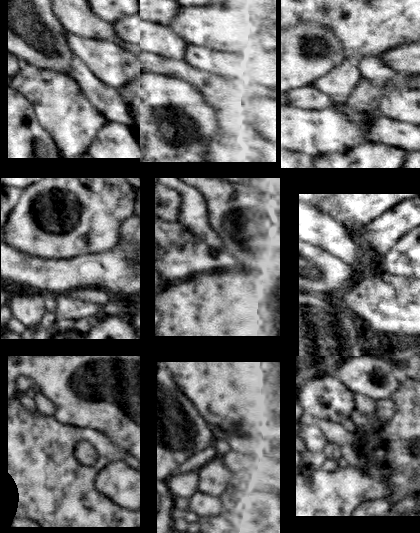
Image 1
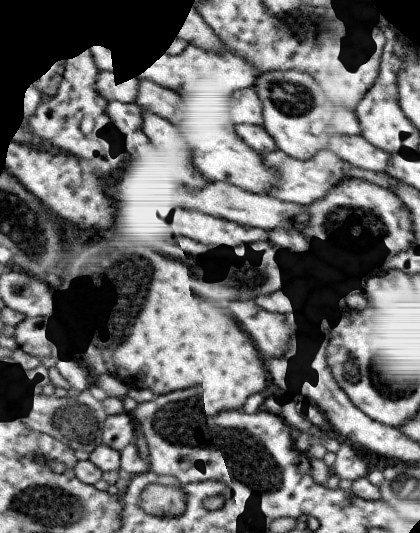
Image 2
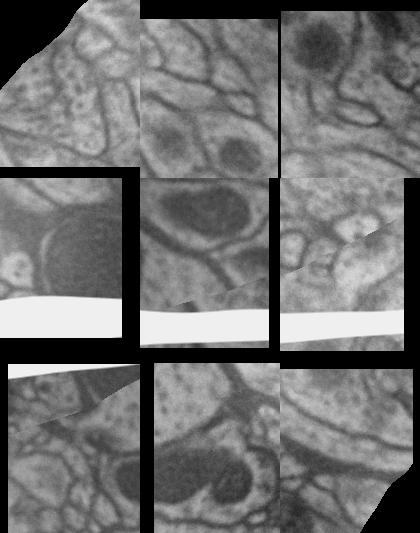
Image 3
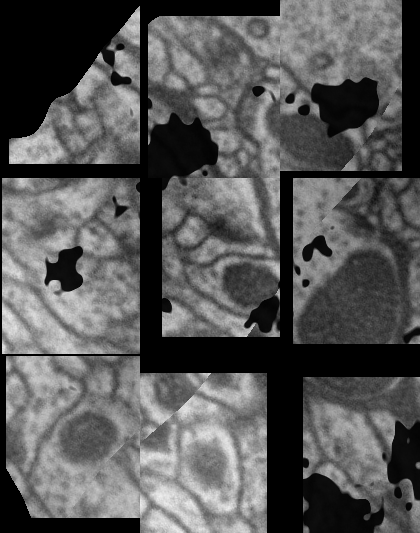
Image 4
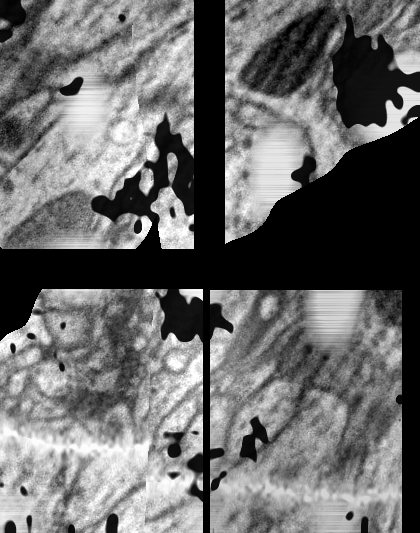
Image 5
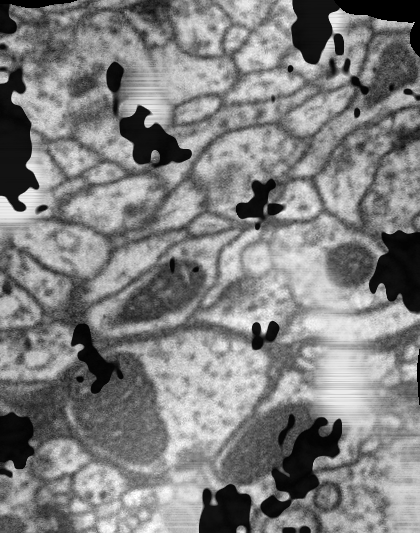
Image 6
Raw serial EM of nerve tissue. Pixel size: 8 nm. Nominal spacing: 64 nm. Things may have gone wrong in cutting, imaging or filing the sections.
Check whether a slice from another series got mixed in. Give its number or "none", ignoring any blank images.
5

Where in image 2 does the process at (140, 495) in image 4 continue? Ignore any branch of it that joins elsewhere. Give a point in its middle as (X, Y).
(243, 106)

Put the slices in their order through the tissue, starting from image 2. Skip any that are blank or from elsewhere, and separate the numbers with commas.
2, 1, 6, 3, 4

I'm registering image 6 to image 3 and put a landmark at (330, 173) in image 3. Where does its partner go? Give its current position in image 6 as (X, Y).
(219, 176)

